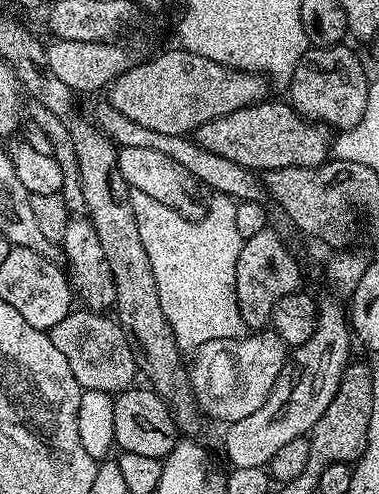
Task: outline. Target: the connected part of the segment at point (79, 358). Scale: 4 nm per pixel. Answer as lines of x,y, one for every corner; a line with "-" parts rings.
72,310
56,326
49,328
52,342
56,350
68,358
68,366
72,366
72,374
76,374
76,382
84,390
100,390
117,394
125,392
135,383
134,371
140,368
132,347
131,337
126,335
117,319
109,315
89,310

